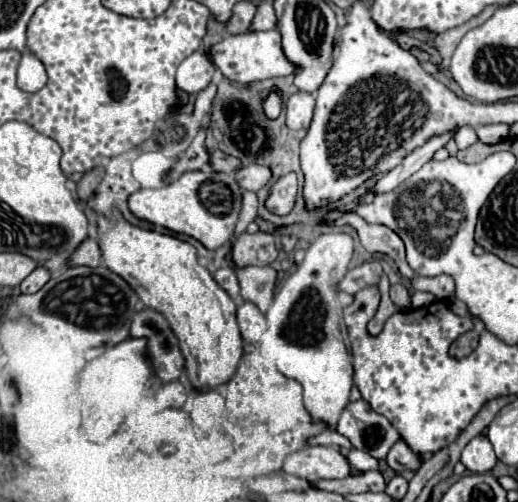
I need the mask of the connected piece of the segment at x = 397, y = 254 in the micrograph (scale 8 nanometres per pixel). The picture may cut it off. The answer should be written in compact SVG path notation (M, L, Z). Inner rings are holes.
M347 214L343 220L347 220L347 224L351 224L357 234L359 234L359 240L363 244L363 248L367 252L379 252L379 254L387 254L389 258L393 258L393 262L397 264L399 268L399 274L403 278L409 278L413 280L415 272L411 270L411 266L407 264L405 260L405 246L403 246L403 240L387 226L381 226L381 224L367 224L363 218L359 218L357 214Z

